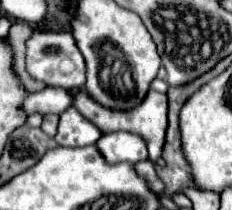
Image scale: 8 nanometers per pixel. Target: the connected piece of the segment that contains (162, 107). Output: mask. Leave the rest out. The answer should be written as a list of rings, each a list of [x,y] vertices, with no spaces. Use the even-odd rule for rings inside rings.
[[[78,90],[74,94],[74,104],[72,104],[86,120],[94,122],[96,126],[100,126],[102,132],[116,132],[116,130],[126,130],[126,132],[132,132],[132,134],[138,134],[140,138],[144,138],[146,142],[146,148],[148,148],[148,158],[152,162],[156,162],[162,154],[162,144],[164,144],[164,134],[166,134],[166,126],[168,126],[168,118],[166,118],[166,110],[168,110],[168,98],[166,94],[160,94],[160,92],[154,92],[154,90],[148,90],[148,94],[144,96],[144,100],[130,108],[130,110],[110,110],[102,104],[98,104],[90,94],[86,94],[84,90]]]

